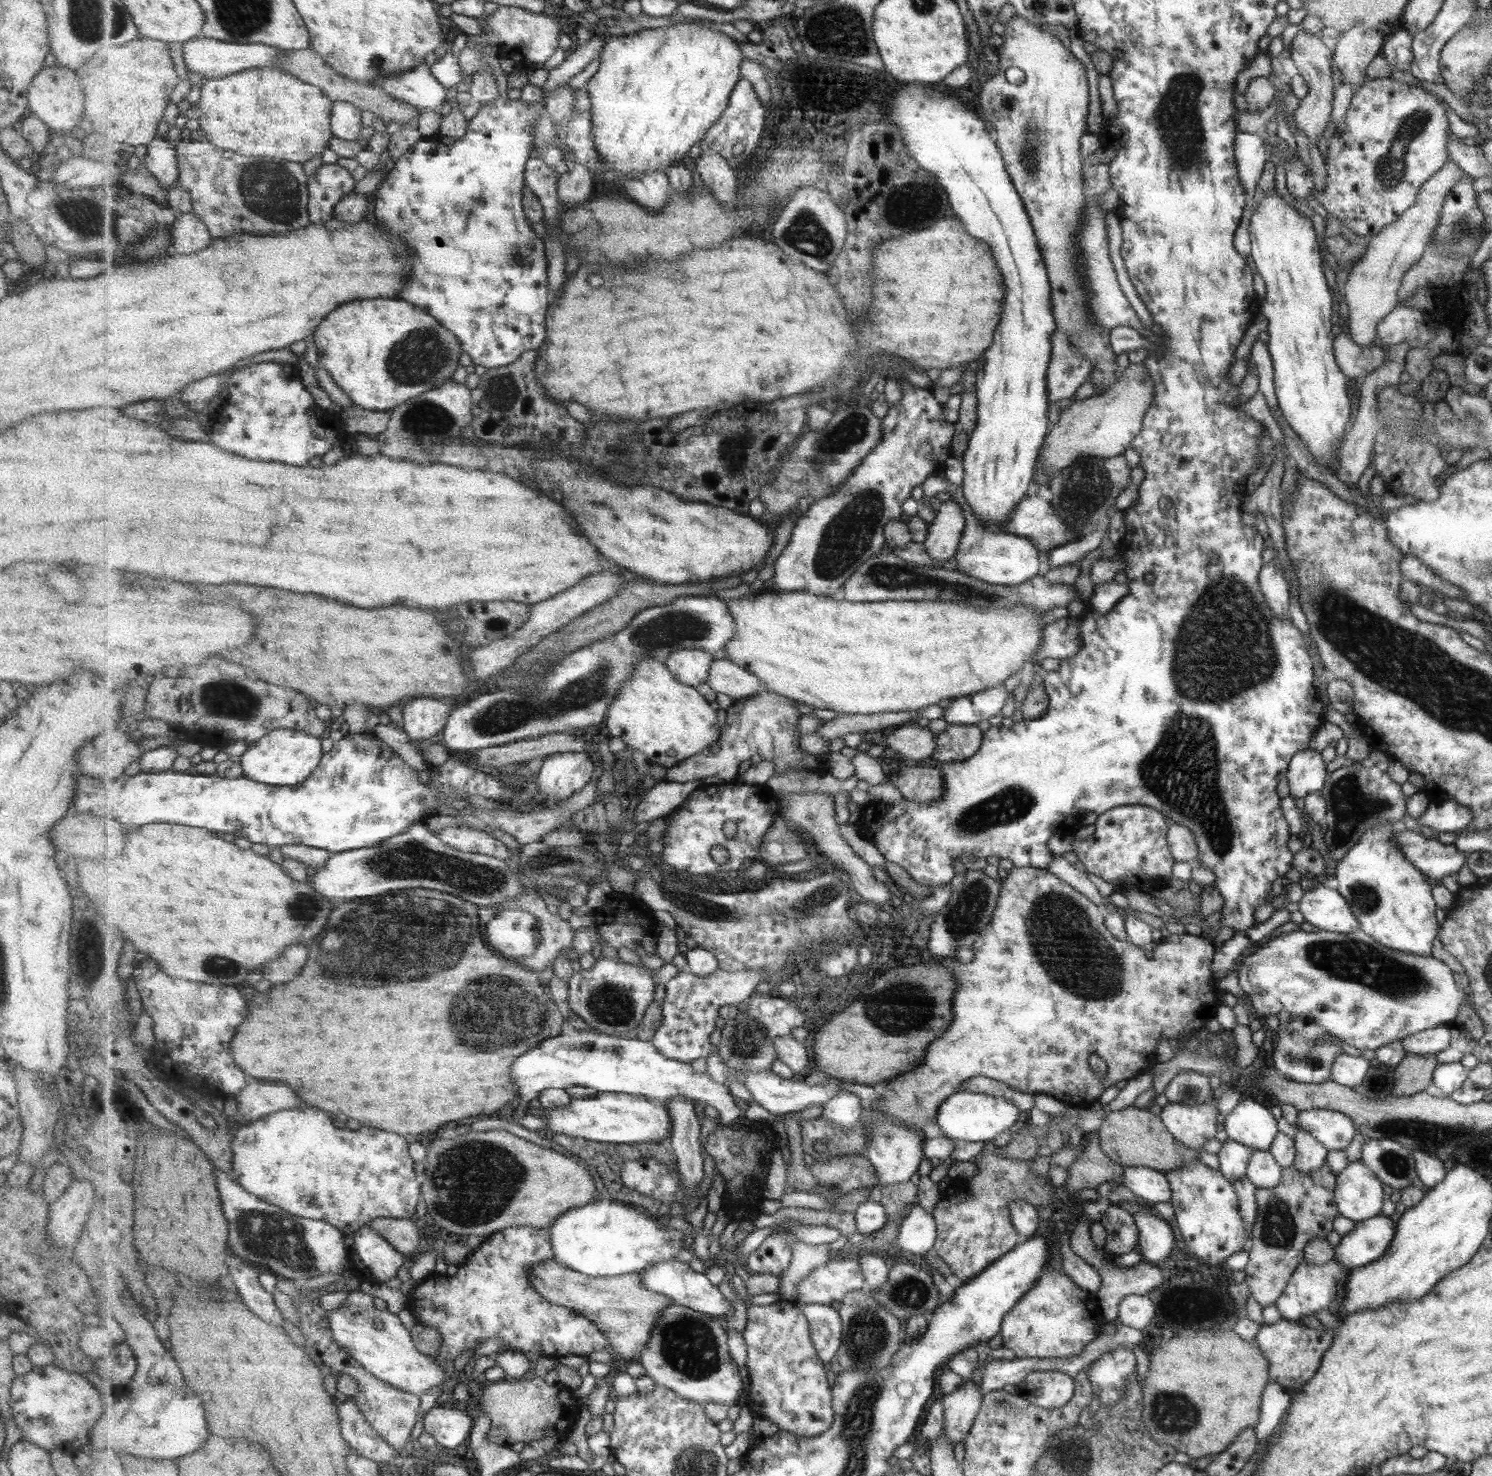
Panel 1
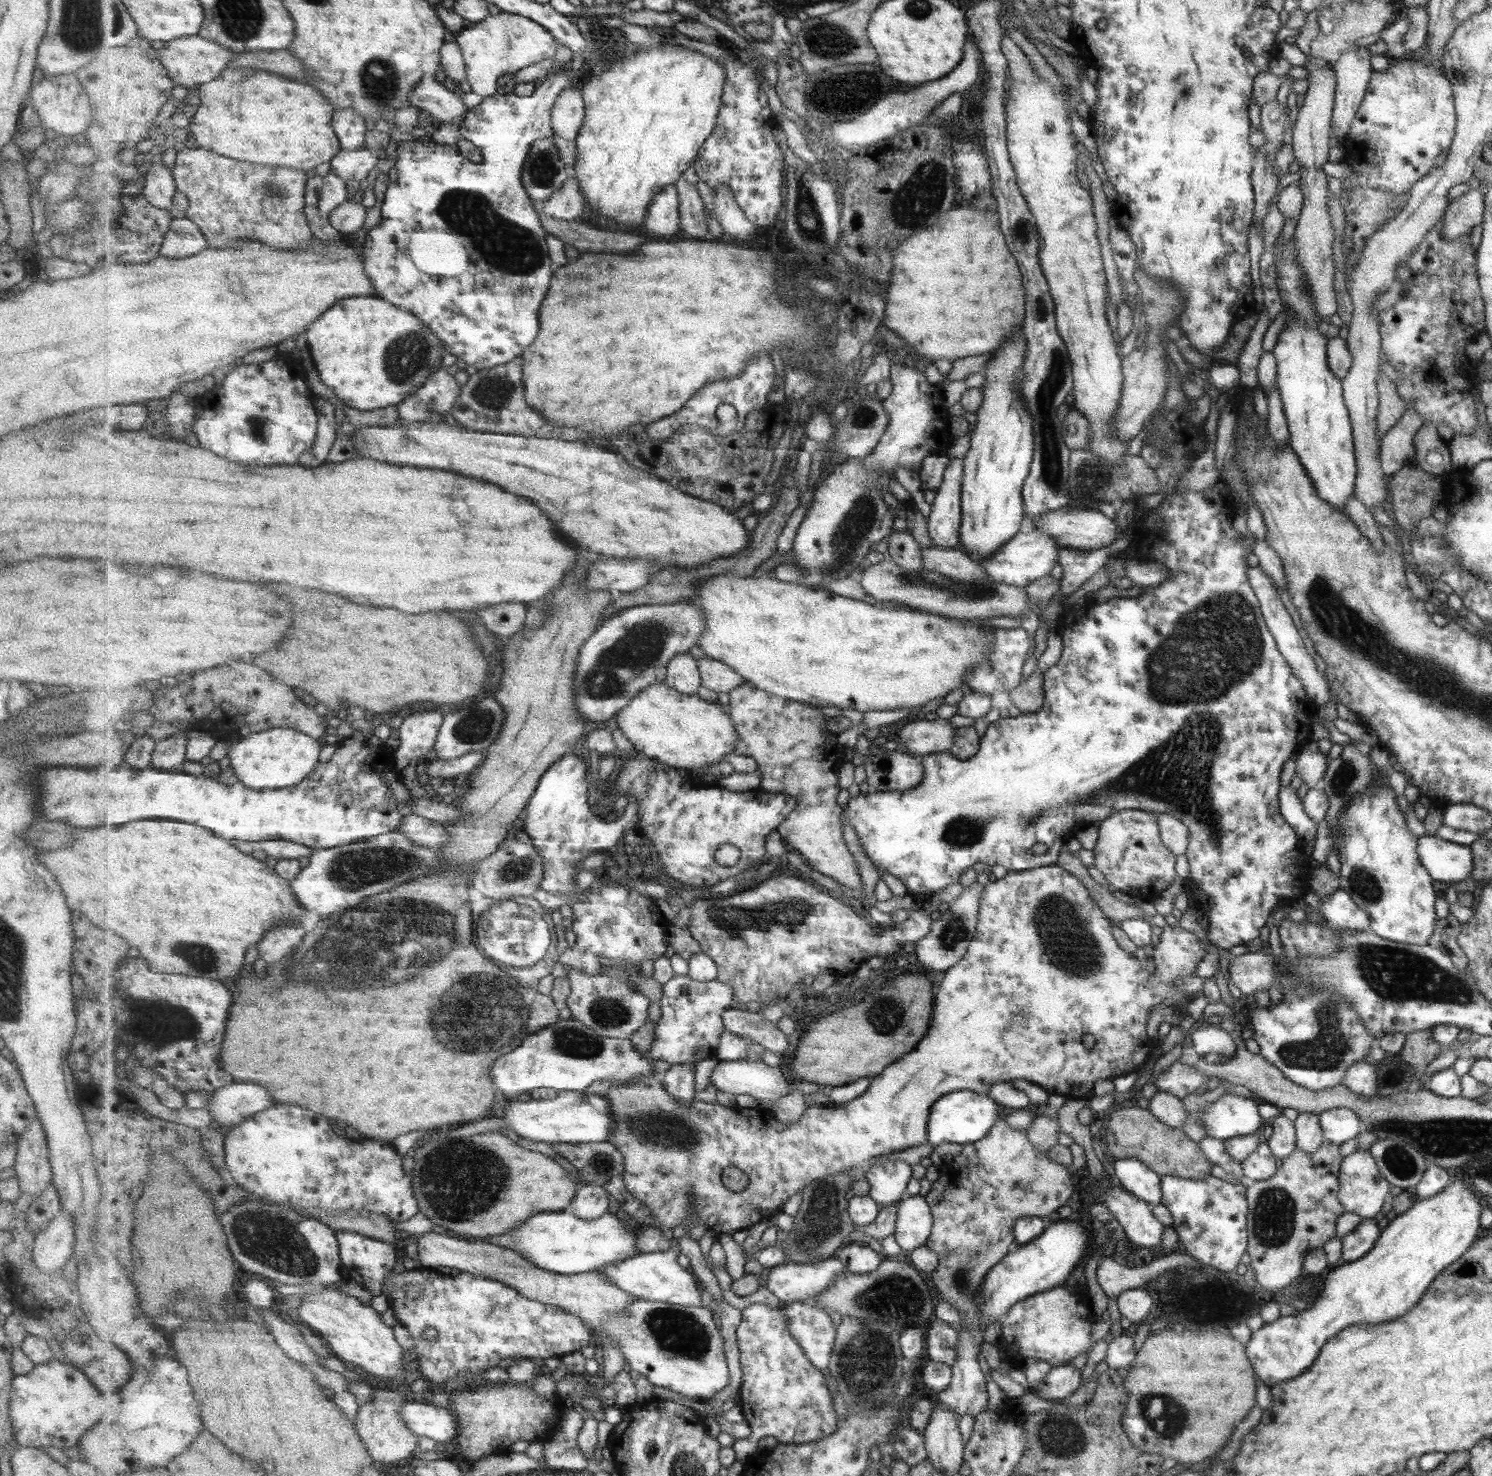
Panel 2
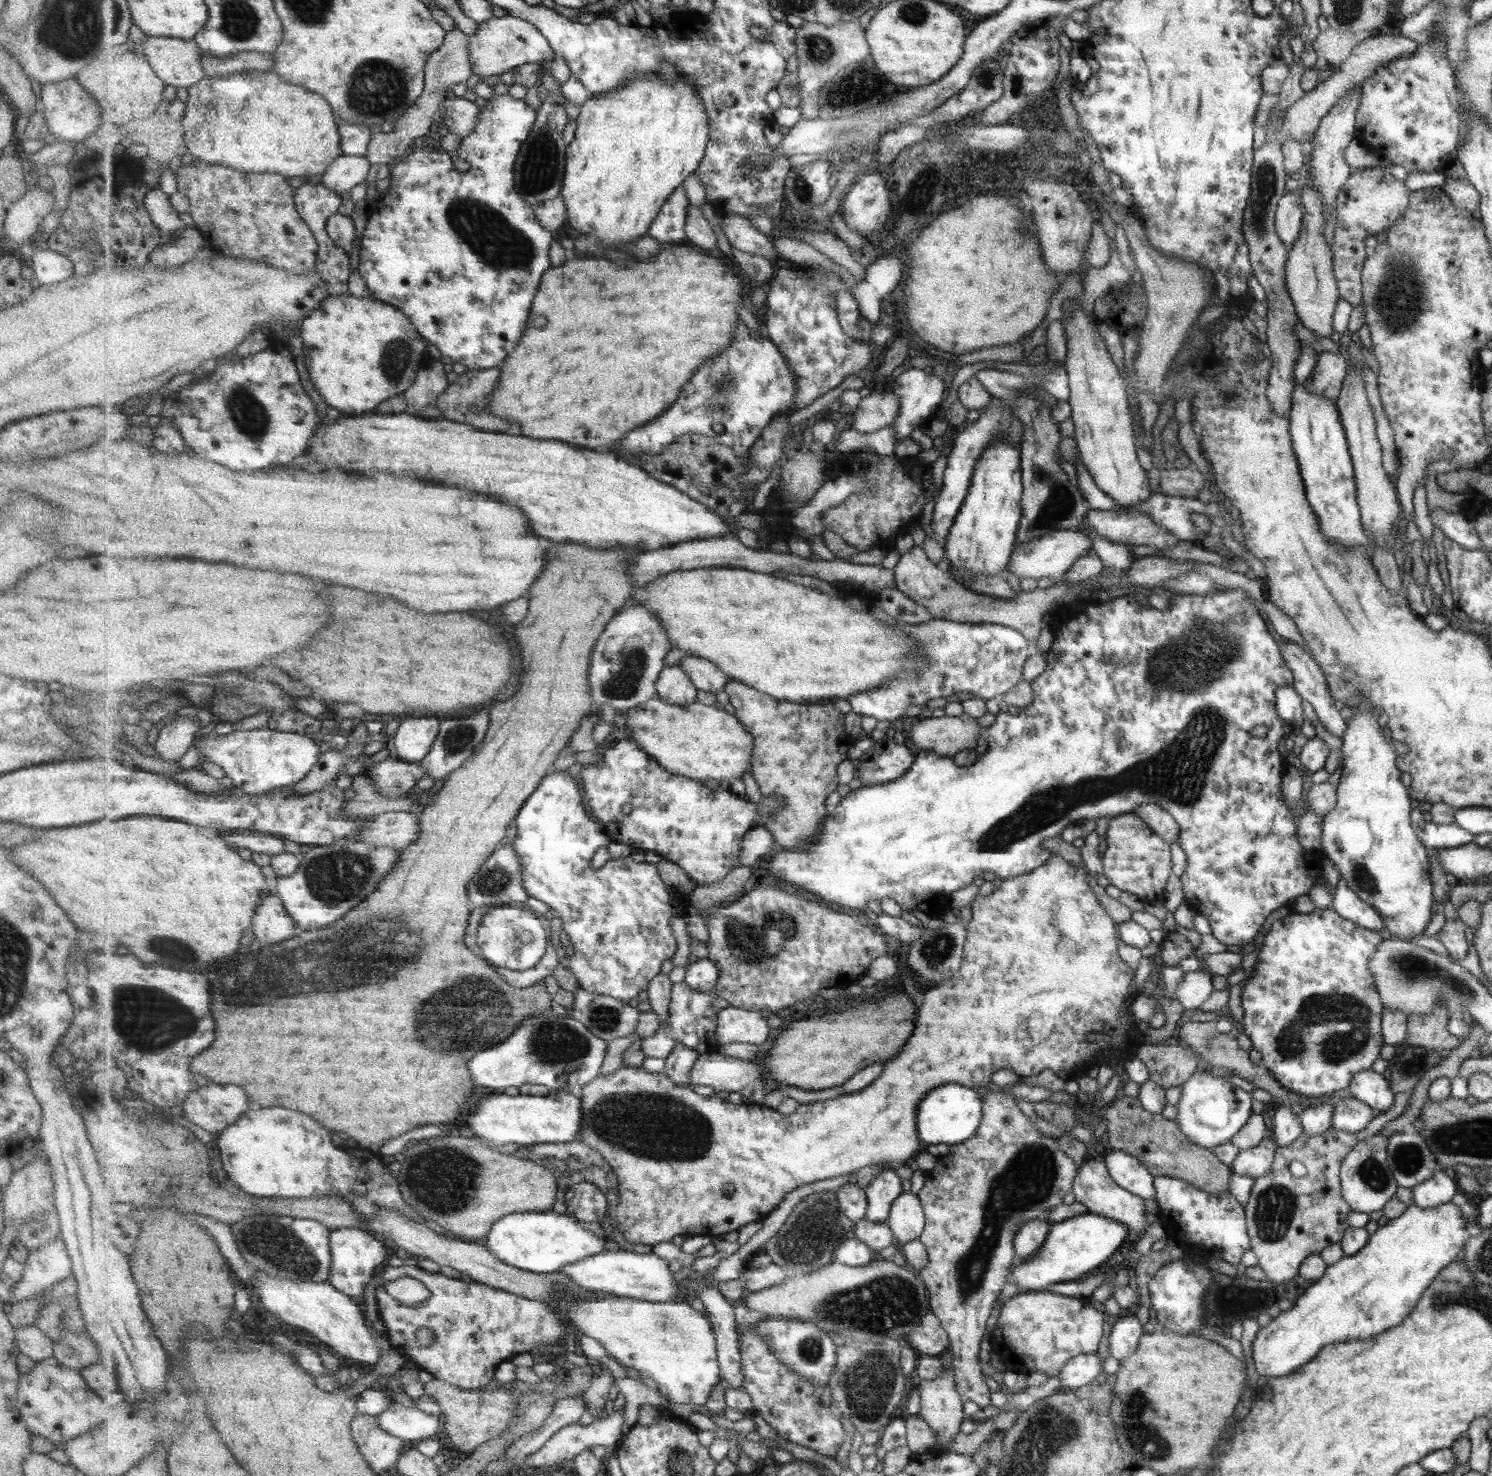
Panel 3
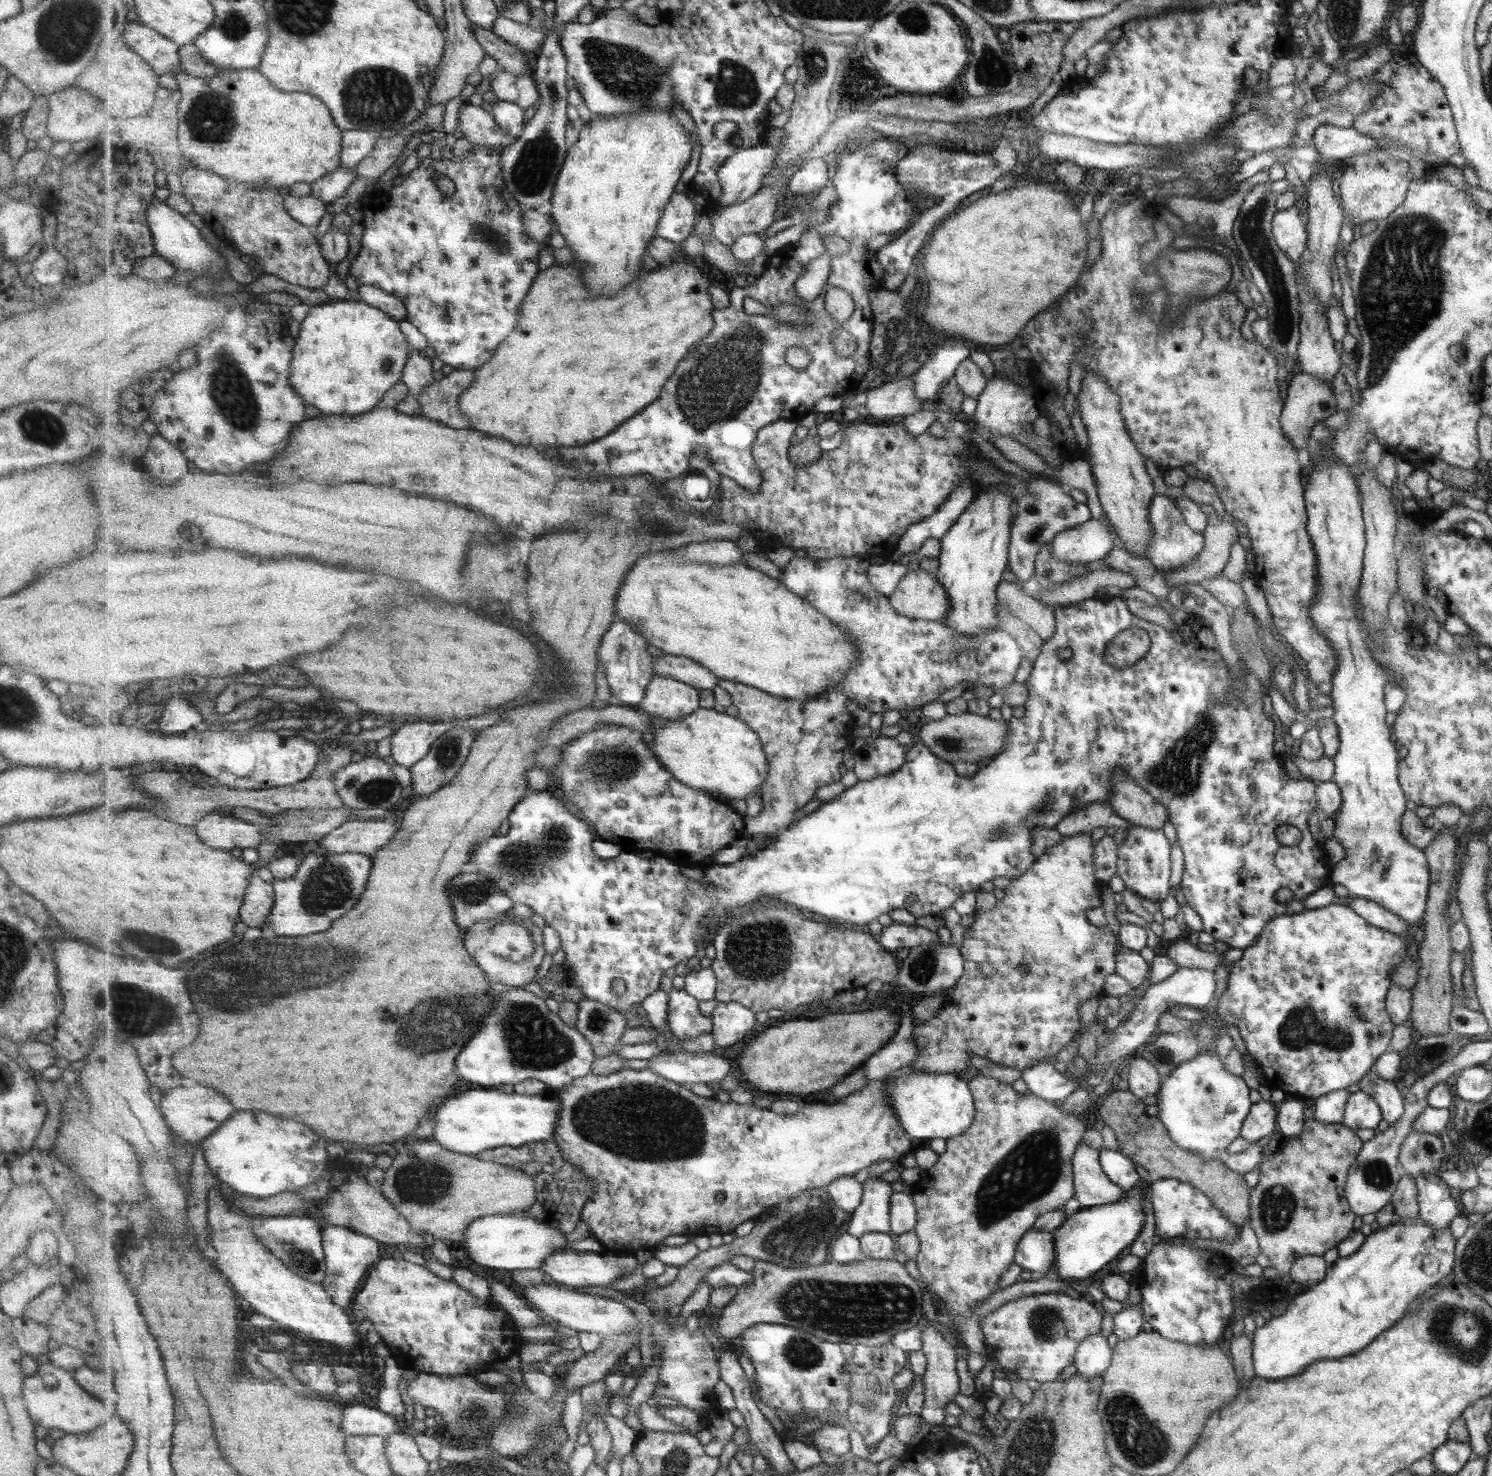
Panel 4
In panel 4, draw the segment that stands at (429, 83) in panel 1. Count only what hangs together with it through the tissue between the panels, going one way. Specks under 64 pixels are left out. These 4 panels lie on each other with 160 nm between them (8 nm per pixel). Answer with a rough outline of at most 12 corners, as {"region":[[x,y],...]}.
{"region":[[467,102],[458,110],[464,138],[507,149],[518,139],[497,126],[492,112]]}

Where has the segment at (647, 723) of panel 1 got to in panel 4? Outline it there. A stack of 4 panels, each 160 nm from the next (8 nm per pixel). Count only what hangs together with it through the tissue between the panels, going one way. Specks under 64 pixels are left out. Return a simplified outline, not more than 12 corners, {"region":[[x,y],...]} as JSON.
{"region":[[653,717],[659,760],[722,799],[760,794],[770,763],[745,721]]}

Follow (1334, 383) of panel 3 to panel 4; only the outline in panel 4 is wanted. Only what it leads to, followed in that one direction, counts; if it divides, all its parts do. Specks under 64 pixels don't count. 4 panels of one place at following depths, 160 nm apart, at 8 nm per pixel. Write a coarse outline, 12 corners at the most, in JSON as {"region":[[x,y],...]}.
{"region":[[1296,371],[1279,426],[1303,450],[1316,422],[1333,414],[1331,385]]}

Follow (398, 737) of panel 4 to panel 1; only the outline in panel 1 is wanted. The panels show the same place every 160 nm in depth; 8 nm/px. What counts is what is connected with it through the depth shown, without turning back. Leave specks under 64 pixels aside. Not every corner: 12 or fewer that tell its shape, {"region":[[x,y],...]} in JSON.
{"region":[[419,698],[400,725],[411,740],[429,740],[446,727],[455,706]]}

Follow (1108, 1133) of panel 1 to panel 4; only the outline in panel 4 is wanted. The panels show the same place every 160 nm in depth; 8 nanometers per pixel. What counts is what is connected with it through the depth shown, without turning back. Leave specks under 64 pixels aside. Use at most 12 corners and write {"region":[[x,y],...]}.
{"region":[[1112,1088],[1096,1108],[1151,1182],[1189,1183],[1234,1226],[1250,1189],[1222,1158],[1183,1150],[1142,1099]]}

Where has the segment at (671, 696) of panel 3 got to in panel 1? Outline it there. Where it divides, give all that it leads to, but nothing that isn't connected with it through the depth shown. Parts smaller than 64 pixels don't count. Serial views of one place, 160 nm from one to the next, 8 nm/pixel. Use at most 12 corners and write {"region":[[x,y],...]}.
{"region":[[674,652],[665,663],[679,682],[708,682],[711,652]]}

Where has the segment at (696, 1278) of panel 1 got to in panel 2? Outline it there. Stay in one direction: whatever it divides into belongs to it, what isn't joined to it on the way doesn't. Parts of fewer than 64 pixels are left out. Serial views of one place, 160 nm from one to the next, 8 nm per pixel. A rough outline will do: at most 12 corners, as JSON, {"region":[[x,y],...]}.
{"region":[[679,1245],[599,1271],[634,1298],[701,1307]]}

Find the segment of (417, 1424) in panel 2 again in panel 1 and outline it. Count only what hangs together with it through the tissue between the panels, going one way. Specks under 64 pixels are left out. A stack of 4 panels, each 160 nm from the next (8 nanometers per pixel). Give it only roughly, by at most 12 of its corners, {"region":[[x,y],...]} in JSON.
{"region":[[437,1405],[423,1432],[442,1448],[459,1448],[473,1430],[462,1406]]}

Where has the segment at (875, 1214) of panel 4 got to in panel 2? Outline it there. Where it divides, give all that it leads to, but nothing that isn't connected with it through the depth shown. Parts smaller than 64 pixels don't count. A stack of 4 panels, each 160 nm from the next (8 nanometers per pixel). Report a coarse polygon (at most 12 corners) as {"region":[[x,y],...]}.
{"region":[[884,1161],[865,1177],[871,1198],[881,1207],[907,1194],[910,1167]]}

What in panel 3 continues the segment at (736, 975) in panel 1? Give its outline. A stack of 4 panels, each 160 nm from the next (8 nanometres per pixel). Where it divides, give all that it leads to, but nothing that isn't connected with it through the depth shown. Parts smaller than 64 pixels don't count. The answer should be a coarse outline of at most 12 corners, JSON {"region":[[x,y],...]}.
{"region":[[674,984],[668,1026],[643,1039],[665,1061],[677,1042],[718,1053],[713,994]]}

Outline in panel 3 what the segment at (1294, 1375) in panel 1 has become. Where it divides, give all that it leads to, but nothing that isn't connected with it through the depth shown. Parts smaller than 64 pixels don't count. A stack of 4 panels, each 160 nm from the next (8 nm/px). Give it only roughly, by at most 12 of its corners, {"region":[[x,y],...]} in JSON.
{"region":[[1411,1204],[1327,1265],[1251,1345],[1285,1377],[1400,1326],[1465,1244]]}

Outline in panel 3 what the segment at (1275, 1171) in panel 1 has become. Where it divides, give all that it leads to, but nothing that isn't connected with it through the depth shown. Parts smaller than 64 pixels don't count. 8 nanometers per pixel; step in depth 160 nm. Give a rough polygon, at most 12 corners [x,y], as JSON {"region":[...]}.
{"region":[[1268,1136],[1238,1151],[1230,1171],[1250,1179],[1269,1168],[1277,1147]]}

